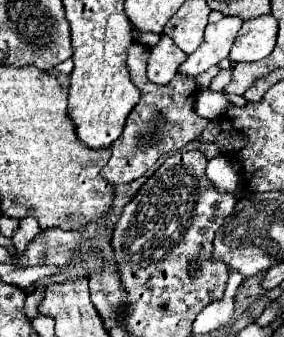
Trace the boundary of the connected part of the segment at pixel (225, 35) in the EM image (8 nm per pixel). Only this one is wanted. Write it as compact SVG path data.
M222 18L216 24L208 24L204 32L204 40L196 52L192 52L186 62L180 64L178 72L184 76L198 76L208 68L216 66L222 58L230 54L234 38L242 28L240 18Z

